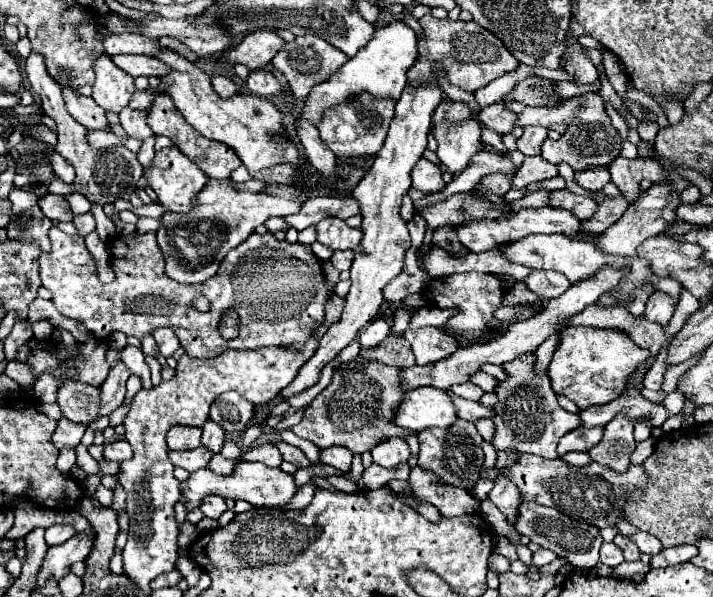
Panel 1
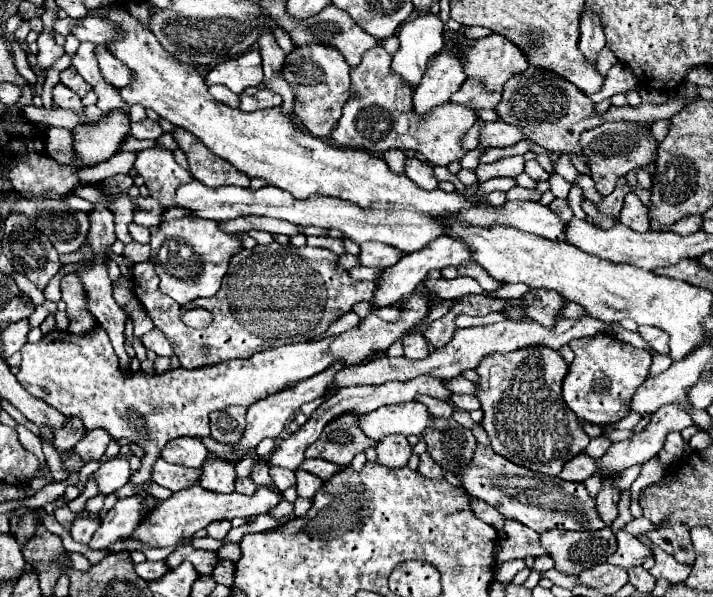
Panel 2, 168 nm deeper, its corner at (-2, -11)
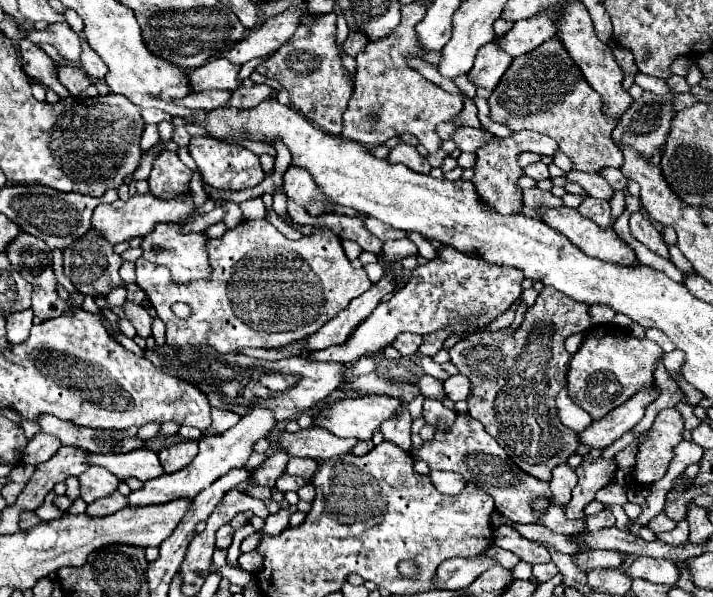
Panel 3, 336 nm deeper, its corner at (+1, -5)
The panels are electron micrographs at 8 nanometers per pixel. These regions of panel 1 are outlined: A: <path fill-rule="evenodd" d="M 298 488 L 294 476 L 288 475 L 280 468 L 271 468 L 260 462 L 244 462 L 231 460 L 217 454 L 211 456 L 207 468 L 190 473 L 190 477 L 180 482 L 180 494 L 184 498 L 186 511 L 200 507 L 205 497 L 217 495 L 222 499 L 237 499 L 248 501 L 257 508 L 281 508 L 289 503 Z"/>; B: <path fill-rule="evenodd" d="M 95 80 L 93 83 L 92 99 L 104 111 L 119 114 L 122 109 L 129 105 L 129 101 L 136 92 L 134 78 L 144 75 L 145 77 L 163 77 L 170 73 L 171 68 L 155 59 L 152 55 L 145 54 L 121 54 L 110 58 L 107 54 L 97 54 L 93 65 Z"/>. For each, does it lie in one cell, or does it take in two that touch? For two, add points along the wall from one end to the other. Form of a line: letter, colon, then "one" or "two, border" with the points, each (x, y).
A: two, border (239, 461), (234, 472), (229, 475), (219, 474), (207, 468)
B: two, border (111, 58), (123, 71), (133, 78)

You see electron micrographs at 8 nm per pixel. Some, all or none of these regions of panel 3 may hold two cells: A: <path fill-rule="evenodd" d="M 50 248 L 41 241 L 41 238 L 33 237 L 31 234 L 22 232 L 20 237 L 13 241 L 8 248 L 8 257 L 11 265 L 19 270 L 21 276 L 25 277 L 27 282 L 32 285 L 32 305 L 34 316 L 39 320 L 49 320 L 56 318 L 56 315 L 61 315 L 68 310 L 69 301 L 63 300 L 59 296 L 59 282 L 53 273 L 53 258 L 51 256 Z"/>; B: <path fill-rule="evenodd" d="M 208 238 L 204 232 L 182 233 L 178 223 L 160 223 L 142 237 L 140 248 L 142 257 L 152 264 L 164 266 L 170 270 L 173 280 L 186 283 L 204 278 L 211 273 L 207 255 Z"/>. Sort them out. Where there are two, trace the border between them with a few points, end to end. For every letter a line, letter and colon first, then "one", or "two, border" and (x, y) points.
A: one
B: one

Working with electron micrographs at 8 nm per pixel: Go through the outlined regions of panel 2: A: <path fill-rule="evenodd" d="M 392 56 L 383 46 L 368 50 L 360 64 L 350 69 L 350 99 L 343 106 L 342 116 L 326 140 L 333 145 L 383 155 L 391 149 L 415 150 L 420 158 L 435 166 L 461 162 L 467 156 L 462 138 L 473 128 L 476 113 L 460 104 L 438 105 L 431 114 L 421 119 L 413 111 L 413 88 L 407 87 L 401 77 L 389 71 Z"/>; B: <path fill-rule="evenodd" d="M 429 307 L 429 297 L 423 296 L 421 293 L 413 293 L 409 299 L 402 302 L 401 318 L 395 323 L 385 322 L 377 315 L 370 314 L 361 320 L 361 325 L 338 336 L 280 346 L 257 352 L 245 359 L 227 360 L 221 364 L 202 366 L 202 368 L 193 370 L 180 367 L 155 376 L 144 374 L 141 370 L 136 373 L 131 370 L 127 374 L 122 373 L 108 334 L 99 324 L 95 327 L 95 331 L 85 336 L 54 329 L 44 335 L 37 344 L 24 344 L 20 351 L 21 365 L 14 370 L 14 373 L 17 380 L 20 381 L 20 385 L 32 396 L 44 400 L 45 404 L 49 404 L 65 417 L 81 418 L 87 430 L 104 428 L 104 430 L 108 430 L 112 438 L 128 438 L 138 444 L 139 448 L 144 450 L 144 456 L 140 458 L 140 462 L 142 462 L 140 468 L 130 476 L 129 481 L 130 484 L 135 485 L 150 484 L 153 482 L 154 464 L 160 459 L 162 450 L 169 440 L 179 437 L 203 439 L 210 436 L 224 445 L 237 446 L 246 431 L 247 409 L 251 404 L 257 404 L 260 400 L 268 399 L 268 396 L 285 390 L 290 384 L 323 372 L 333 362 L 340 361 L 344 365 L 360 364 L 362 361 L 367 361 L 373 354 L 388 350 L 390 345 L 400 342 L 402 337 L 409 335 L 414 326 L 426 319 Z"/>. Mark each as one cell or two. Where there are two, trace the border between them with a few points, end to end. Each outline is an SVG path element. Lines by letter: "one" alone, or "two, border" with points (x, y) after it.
A: one
B: two, border (247, 408), (230, 404), (213, 411), (208, 417), (211, 436)

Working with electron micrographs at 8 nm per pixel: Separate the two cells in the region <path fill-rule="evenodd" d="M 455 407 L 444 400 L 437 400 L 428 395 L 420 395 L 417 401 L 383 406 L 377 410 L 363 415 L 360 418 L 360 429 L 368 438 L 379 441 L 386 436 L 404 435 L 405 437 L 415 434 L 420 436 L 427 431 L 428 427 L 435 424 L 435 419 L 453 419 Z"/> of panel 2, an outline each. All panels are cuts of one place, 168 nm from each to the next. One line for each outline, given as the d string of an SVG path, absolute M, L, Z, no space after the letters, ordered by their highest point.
M420 395L418 398L422 404L425 404L428 408L428 412L431 412L431 416L434 419L453 419L455 417L455 407L451 403L444 400L437 400L428 395Z
M419 400L383 406L360 418L360 429L379 441L386 436L420 436L435 424L434 417Z

